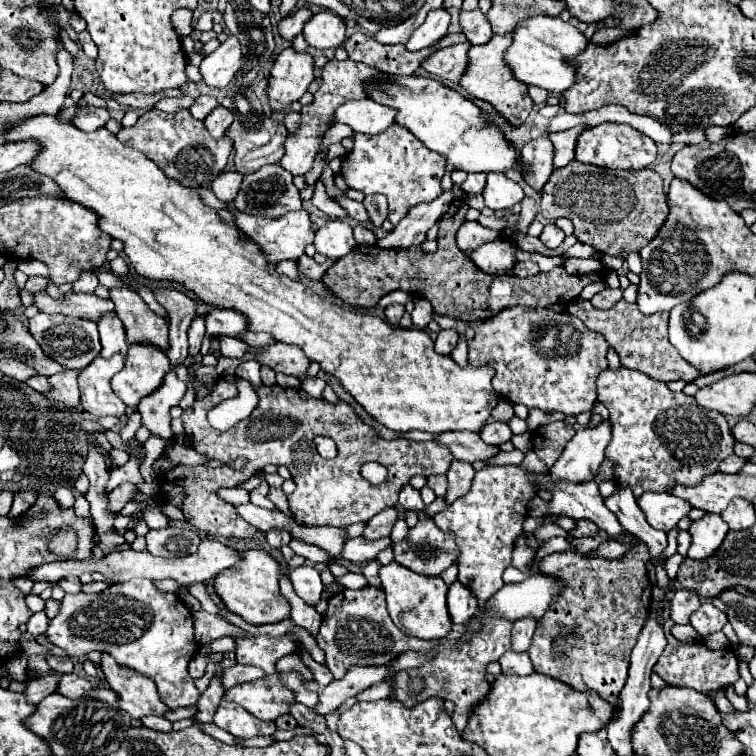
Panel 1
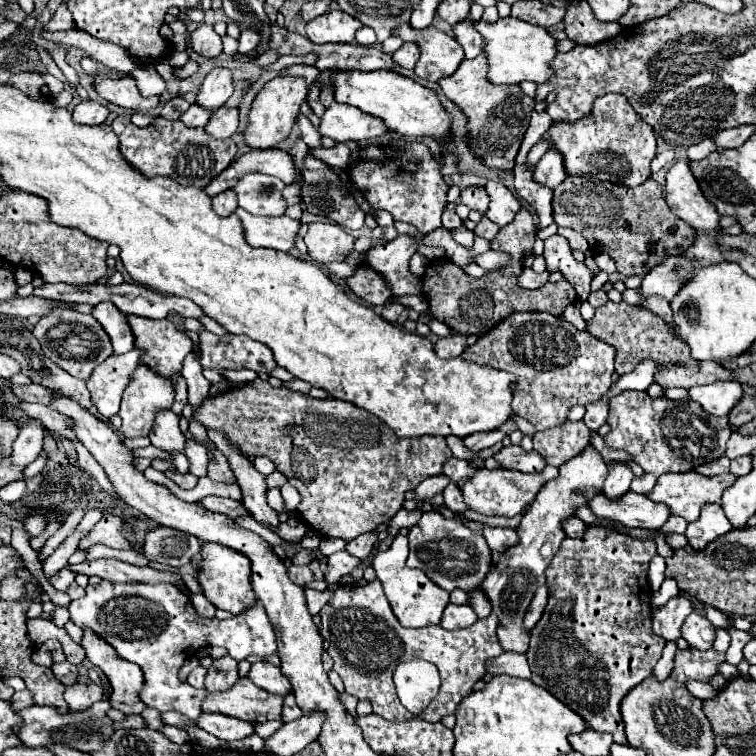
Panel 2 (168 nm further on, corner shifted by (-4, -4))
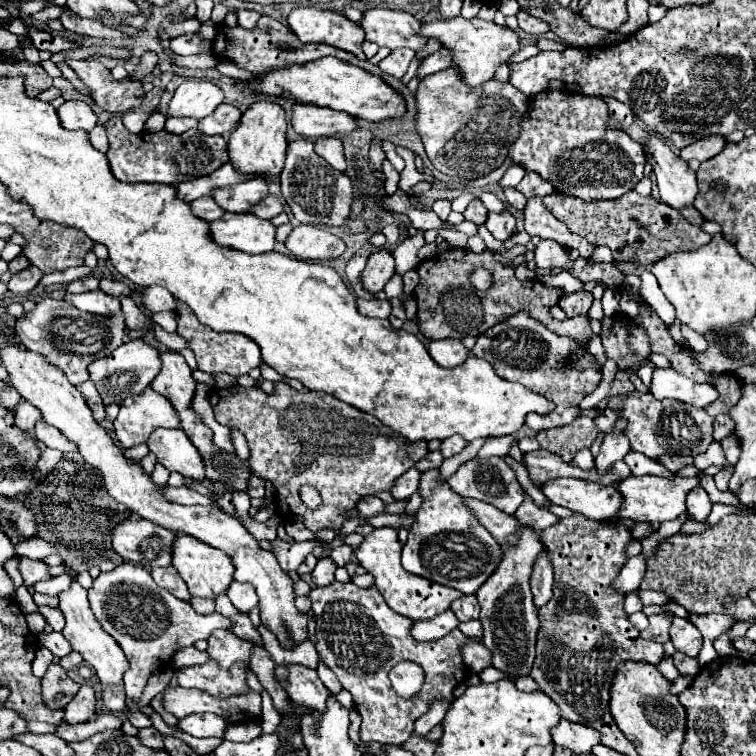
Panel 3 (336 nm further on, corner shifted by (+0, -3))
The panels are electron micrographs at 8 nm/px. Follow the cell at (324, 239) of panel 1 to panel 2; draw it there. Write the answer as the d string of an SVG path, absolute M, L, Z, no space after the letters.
M311 222L305 234L307 252L317 264L347 260L353 252L353 242L355 238L343 226L331 222Z

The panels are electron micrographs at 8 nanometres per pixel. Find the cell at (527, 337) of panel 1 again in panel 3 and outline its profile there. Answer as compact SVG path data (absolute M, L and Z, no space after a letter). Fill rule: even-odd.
M519 311L517 315L507 317L499 325L479 335L475 347L469 353L471 357L489 361L499 377L507 381L517 381L555 403L553 413L529 413L529 417L525 417L525 425L529 425L533 431L553 429L571 423L579 415L581 399L589 395L601 381L601 365L587 349L581 349L577 341L569 341L569 337L561 337L549 331L527 311ZM565 359L571 359L571 363L563 363Z

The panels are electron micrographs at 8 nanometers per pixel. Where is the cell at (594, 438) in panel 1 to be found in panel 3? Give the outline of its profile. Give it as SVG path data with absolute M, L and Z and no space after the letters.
M521 525L517 545L503 547L501 565L497 565L489 581L485 581L477 591L477 599L481 605L483 643L493 653L493 667L507 671L513 677L529 675L535 659L535 635L539 629L539 619L537 619L537 609L533 605L529 579L541 551L543 545L539 533L529 525Z

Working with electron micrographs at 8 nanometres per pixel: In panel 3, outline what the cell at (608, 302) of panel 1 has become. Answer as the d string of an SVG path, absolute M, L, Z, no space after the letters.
M575 291L571 295L565 295L559 301L559 307L567 313L567 317L575 317L575 315L587 315L591 303L593 303L591 291Z

